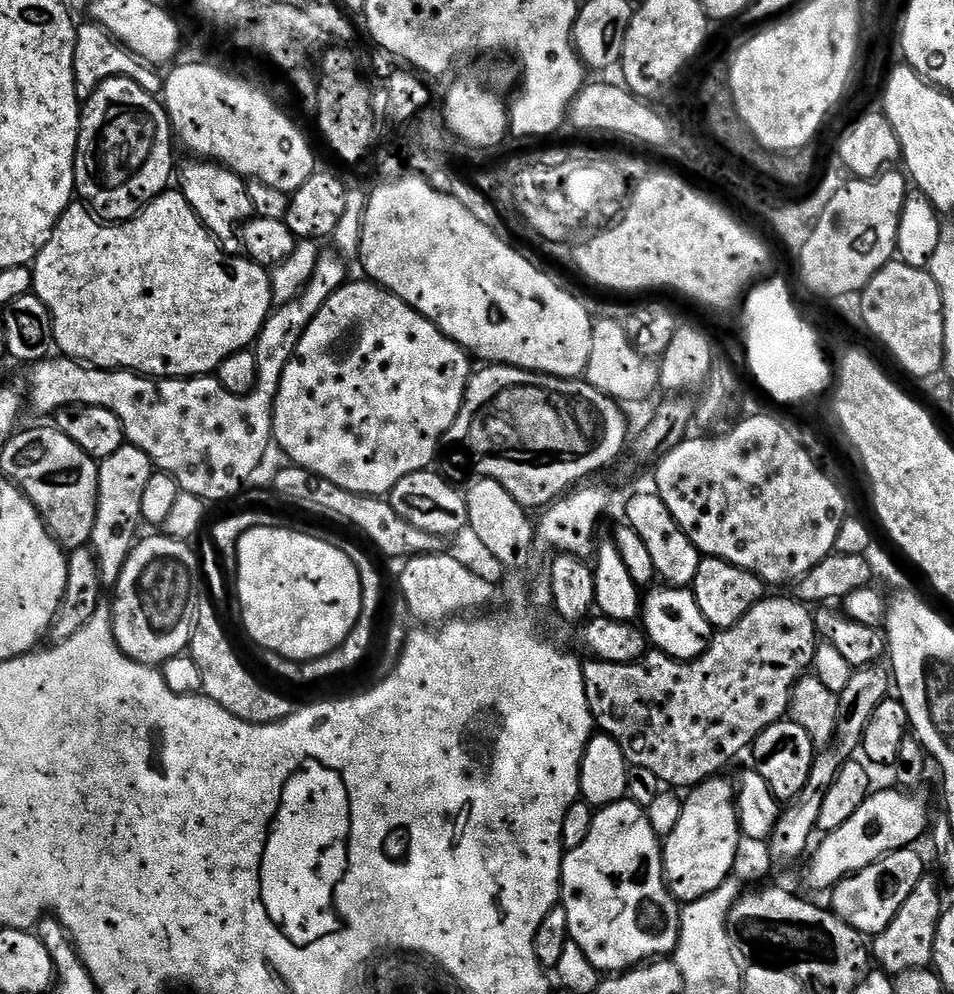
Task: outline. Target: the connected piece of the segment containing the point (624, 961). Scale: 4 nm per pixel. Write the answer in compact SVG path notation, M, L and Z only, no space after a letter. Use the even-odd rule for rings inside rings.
M630 799L619 800L599 809L592 817L586 842L564 853L560 867L560 899L566 910L568 934L590 958L602 974L619 974L645 962L675 953L680 937L681 905L672 896L664 878L664 854L661 837L650 826L650 818L642 806Z

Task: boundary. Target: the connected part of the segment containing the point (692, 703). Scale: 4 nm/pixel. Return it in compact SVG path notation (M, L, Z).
M769 595L767 598L763 600L759 600L754 607L747 612L747 614L742 617L738 622L734 622L734 626L730 626L729 628L717 631L715 635L712 637L712 641L710 642L710 646L702 655L699 656L696 660L671 660L667 654L664 652L653 651L651 653L650 658L645 658L640 660L637 664L611 664L610 662L606 662L605 660L597 660L595 658L588 658L583 661L582 667L584 670L584 689L586 690L586 702L590 706L590 710L592 711L592 719L594 721L595 727L599 729L601 733L605 736L609 736L610 738L614 738L614 742L618 742L618 746L622 746L622 754L628 760L629 765L631 767L637 768L638 766L642 766L645 770L651 770L653 774L658 774L658 778L662 778L662 782L669 789L672 790L681 790L680 788L684 788L683 790L691 790L696 787L696 785L700 784L704 780L710 780L713 776L721 775L725 770L724 767L727 766L728 763L731 762L732 759L735 758L736 755L739 754L740 751L751 749L752 743L756 741L758 738L758 734L762 734L762 730L766 730L766 726L770 726L774 722L778 722L779 720L785 719L789 715L788 711L788 703L792 700L792 691L794 690L794 686L796 685L796 681L800 679L801 676L805 675L813 667L814 661L816 659L816 645L818 643L818 633L816 631L816 617L814 615L813 609L809 607L809 605L800 603L799 600L793 598L791 595L788 596L772 596Z

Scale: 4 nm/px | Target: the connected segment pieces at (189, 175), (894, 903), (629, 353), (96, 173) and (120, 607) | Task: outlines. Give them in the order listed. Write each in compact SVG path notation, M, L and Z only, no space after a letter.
M188 158L184 169L179 169L178 191L190 202L194 214L206 226L210 235L220 243L221 248L229 254L241 251L240 229L253 219L254 213L250 206L250 194L248 193L248 180L239 176L237 172L231 172L223 164L218 164L203 158Z
M911 847L891 852L861 872L844 877L831 889L831 911L854 930L863 932L865 937L875 938L882 930L886 930L886 926L890 926L894 914L902 910L902 902L906 902L910 890L914 890L914 886L918 886L918 882L926 875L924 860L916 851L915 847Z
M597 319L592 325L592 345L586 379L600 392L605 392L617 402L644 400L652 391L657 391L658 368L629 340L623 323L615 324L612 320Z
M115 76L106 82L102 82L94 90L92 97L83 105L82 115L80 117L80 137L78 138L78 146L76 147L76 191L79 199L83 201L89 209L94 210L95 215L104 222L123 222L130 220L143 210L150 201L161 192L169 187L168 179L173 179L174 168L172 172L172 144L174 145L174 133L172 124L168 121L168 112L164 108L163 103L157 97L151 96L146 90L142 90L142 86L138 86L138 82L134 82L130 78L122 78Z
M157 534L157 536L148 536L139 541L136 547L132 549L132 552L128 556L126 566L122 570L122 574L118 578L118 582L114 585L114 592L116 597L110 600L112 605L112 633L114 638L118 642L118 646L124 651L130 658L134 658L138 662L143 664L150 664L153 666L162 666L170 658L181 655L191 645L192 631L196 625L196 602L201 599L202 592L200 592L200 564L196 561L196 556L192 553L193 545L183 540L175 540L169 536L163 534Z

